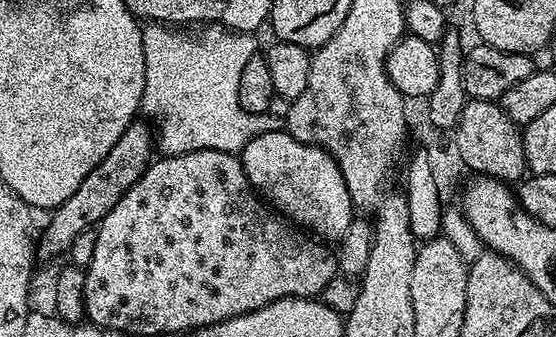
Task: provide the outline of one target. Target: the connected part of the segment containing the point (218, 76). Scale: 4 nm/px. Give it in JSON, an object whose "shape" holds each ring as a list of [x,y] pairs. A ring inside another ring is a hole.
{"shape":[[[149,23],[142,28],[141,34],[145,86],[140,112],[146,113],[144,116],[151,125],[153,120],[155,145],[162,154],[204,149],[240,154],[251,139],[264,133],[276,133],[282,128],[281,119],[267,112],[248,114],[239,105],[240,75],[248,60],[258,52],[252,33],[238,33],[216,23],[196,31]]]}

